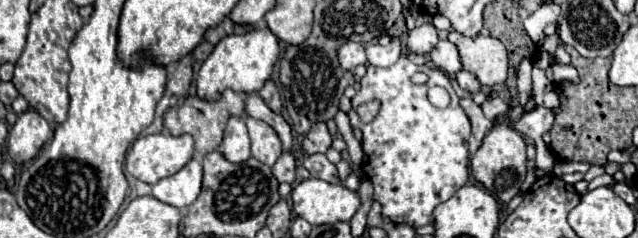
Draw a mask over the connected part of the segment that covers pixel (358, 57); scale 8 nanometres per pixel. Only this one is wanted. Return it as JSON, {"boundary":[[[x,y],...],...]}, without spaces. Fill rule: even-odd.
{"boundary":[[[346,42],[338,50],[338,60],[344,70],[354,70],[358,64],[366,64],[366,52],[364,46],[358,42]]]}

